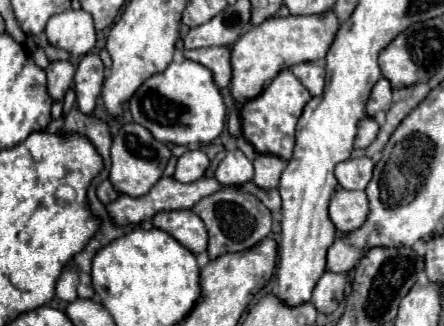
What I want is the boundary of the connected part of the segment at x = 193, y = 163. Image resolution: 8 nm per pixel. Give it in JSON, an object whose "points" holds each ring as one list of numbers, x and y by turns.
{"points":[[188,150,182,154,176,162,176,172,174,178,178,182,196,182,204,176,210,160,202,150]]}

